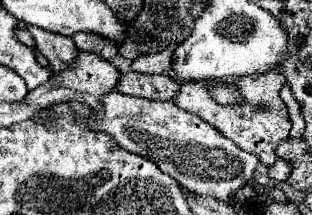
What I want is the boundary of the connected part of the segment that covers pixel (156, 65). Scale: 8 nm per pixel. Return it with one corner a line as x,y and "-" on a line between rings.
171,44
165,49
154,55
140,55
132,60
131,68
135,72
142,74
160,74
166,75
170,68
171,57
177,44

